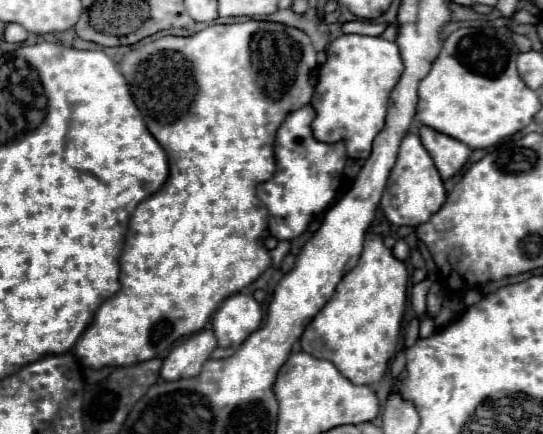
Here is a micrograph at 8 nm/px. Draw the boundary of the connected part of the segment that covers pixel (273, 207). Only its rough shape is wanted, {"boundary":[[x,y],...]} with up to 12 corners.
{"boundary":[[314,109],[276,133],[276,173],[258,185],[270,233],[292,241],[334,201],[342,143],[312,139]]}

